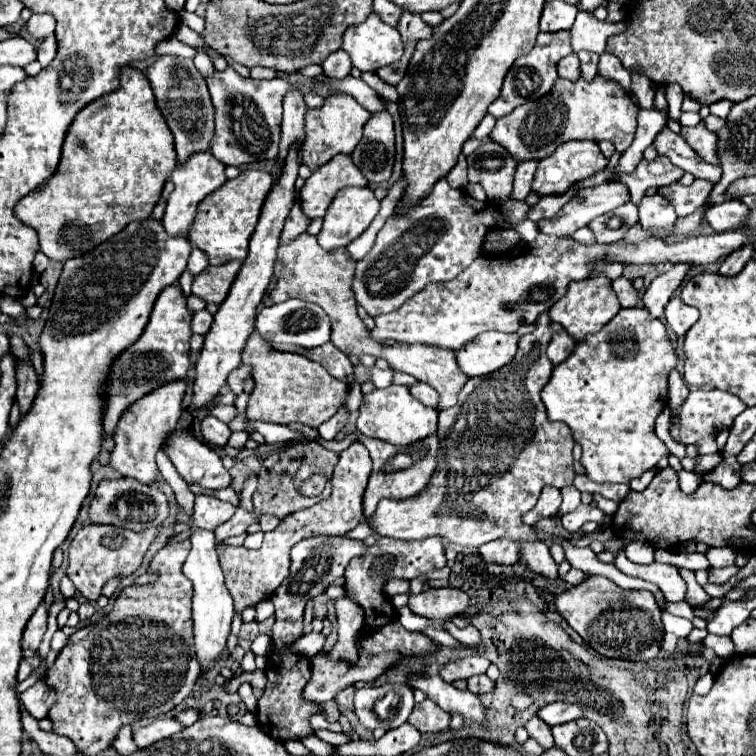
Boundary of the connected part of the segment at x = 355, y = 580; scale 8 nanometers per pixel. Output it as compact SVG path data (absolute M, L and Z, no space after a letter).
M438 536L424 540L394 540L394 538L378 538L364 556L358 556L346 568L346 590L348 598L356 602L366 612L364 630L380 628L396 618L396 608L382 592L382 586L392 578L418 578L420 574L446 566L444 546Z

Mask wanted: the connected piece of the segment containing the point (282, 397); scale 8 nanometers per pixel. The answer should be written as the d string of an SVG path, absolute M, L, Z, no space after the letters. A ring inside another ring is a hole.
M252 332L248 348L242 354L242 362L248 362L254 370L254 390L250 394L246 416L248 420L290 424L302 422L306 426L318 428L322 422L330 420L348 396L348 386L336 380L320 364L290 352L274 352L262 340L258 332Z

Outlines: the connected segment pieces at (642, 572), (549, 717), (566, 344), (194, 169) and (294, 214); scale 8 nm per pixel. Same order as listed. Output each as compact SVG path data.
M614 540L614 542L606 542L606 550L616 552L616 568L620 568L624 574L628 576L638 576L642 580L654 582L656 586L660 586L660 590L664 592L668 602L684 602L686 600L686 582L682 580L682 576L678 574L678 570L670 564L650 564L650 566L638 566L634 562L630 562L624 552L620 550L622 542Z
M552 702L544 708L540 708L538 716L548 724L548 726L556 726L556 724L564 724L564 722L572 722L582 718L582 710L576 704L568 704L568 702Z
M566 330L554 332L552 340L548 342L548 358L550 358L550 362L552 364L564 362L574 352L574 346L576 346L576 340Z
M208 150L208 152L192 154L184 164L178 164L172 170L174 192L168 198L168 206L166 206L166 212L164 212L164 218L162 218L162 224L164 224L164 228L170 236L178 236L178 234L186 236L188 234L188 228L190 228L196 212L198 212L200 200L204 200L208 194L218 190L228 180L226 174L224 174L224 168L226 168L226 164L216 160L216 156L212 156L212 152Z
M296 192L292 210L290 210L288 218L286 218L286 224L284 224L284 230L282 230L282 236L280 236L280 244L288 244L288 242L296 240L302 232L306 232L310 222L312 220L308 220L308 216L304 216L304 212L300 212L300 196Z

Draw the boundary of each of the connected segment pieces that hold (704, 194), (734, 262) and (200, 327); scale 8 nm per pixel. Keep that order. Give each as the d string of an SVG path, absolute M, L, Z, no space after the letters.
M696 180L690 186L670 184L664 188L658 188L658 194L662 194L664 198L668 198L672 202L678 216L688 216L688 214L696 212L696 208L706 204L710 190L712 190L712 184L708 180Z
M744 246L744 248L740 248L738 252L730 254L730 256L722 262L720 274L722 274L722 276L736 276L736 274L744 268L744 264L750 260L752 254L754 254L754 248L752 248L752 246Z
M200 310L200 312L196 312L194 314L194 320L192 320L192 330L196 332L196 334L206 334L208 332L208 328L212 326L212 314L208 312L208 310Z

